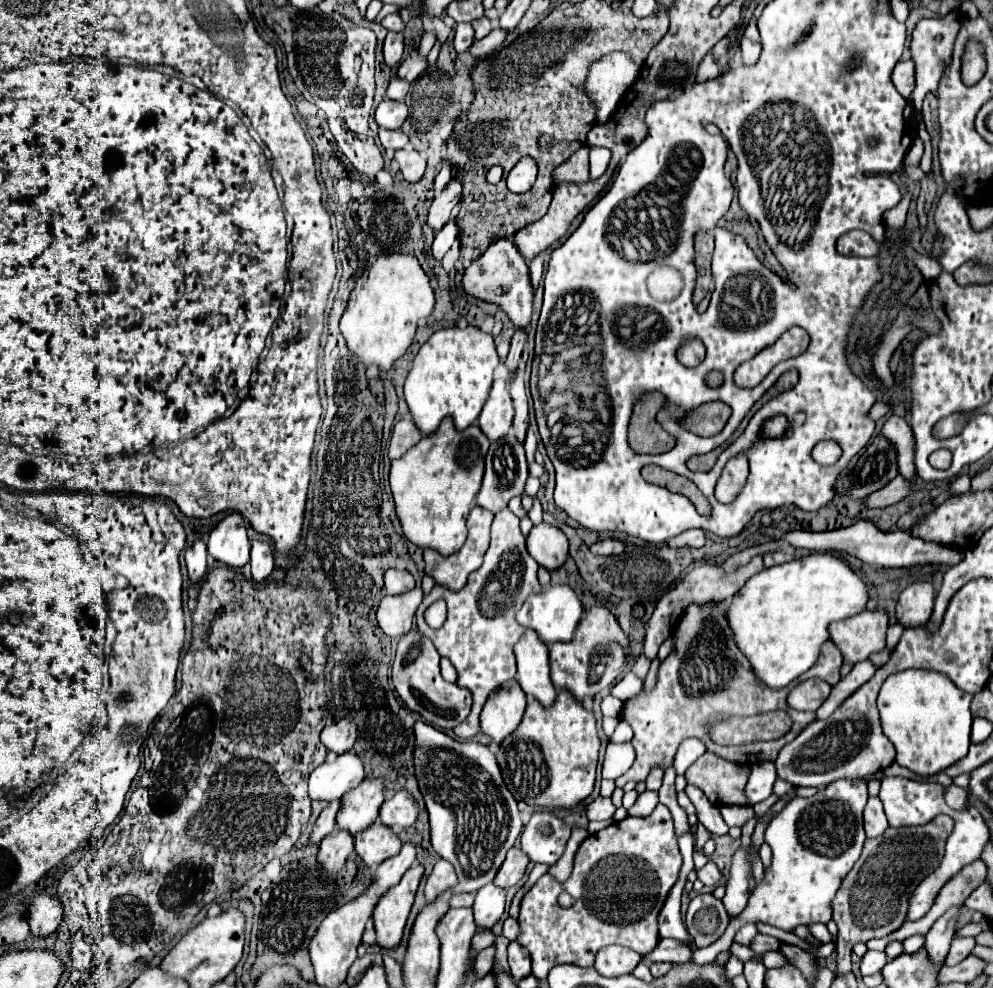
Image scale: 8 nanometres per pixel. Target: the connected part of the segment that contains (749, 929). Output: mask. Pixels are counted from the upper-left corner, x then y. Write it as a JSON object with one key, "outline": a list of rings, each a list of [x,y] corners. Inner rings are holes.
{"outline":[[[748,924],[748,926],[742,926],[738,932],[736,932],[736,942],[738,944],[744,944],[744,946],[750,946],[750,942],[754,940],[754,936],[758,934],[758,928],[754,924]]]}

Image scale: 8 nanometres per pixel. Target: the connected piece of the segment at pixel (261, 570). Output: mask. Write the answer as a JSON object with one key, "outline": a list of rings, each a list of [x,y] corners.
{"outline":[[[254,540],[252,542],[252,556],[250,556],[250,572],[254,582],[266,580],[274,570],[274,550],[268,542]]]}

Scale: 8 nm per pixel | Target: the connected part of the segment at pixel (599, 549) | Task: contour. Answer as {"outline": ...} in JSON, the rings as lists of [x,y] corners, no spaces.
{"outline":[[[606,538],[606,540],[600,540],[600,542],[592,544],[590,550],[592,550],[594,554],[622,554],[622,552],[626,550],[626,546],[624,546],[620,540]]]}

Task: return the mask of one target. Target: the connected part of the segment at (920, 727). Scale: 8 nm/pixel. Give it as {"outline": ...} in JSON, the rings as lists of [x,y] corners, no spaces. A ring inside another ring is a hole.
{"outline":[[[902,670],[892,674],[878,694],[882,730],[896,748],[896,762],[928,776],[946,770],[968,754],[972,726],[972,694],[956,688],[942,672]]]}

